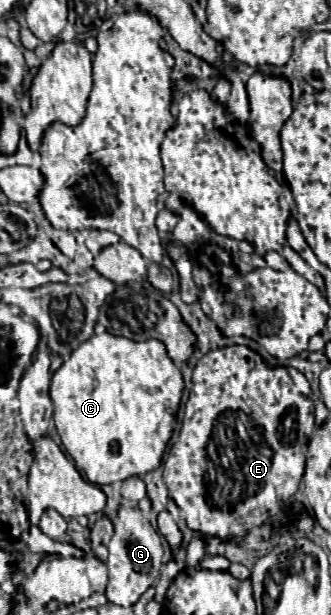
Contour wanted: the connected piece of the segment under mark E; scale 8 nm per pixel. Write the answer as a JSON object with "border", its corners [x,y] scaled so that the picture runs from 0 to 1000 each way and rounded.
{"border":[[[746,563],[631,569],[595,585],[541,707],[492,761],[511,810],[559,833],[559,849],[583,865],[644,875],[722,868],[734,859],[789,852],[849,813],[897,800],[946,702],[946,696],[915,693],[927,676],[946,680],[946,660],[927,650],[940,650],[940,624],[909,605],[867,595],[819,598]]]}

